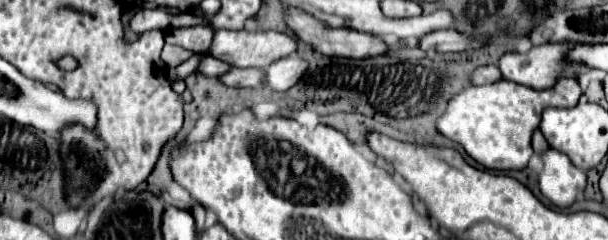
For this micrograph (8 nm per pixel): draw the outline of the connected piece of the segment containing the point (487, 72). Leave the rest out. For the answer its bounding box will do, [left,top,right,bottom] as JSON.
[471,66,501,84]

